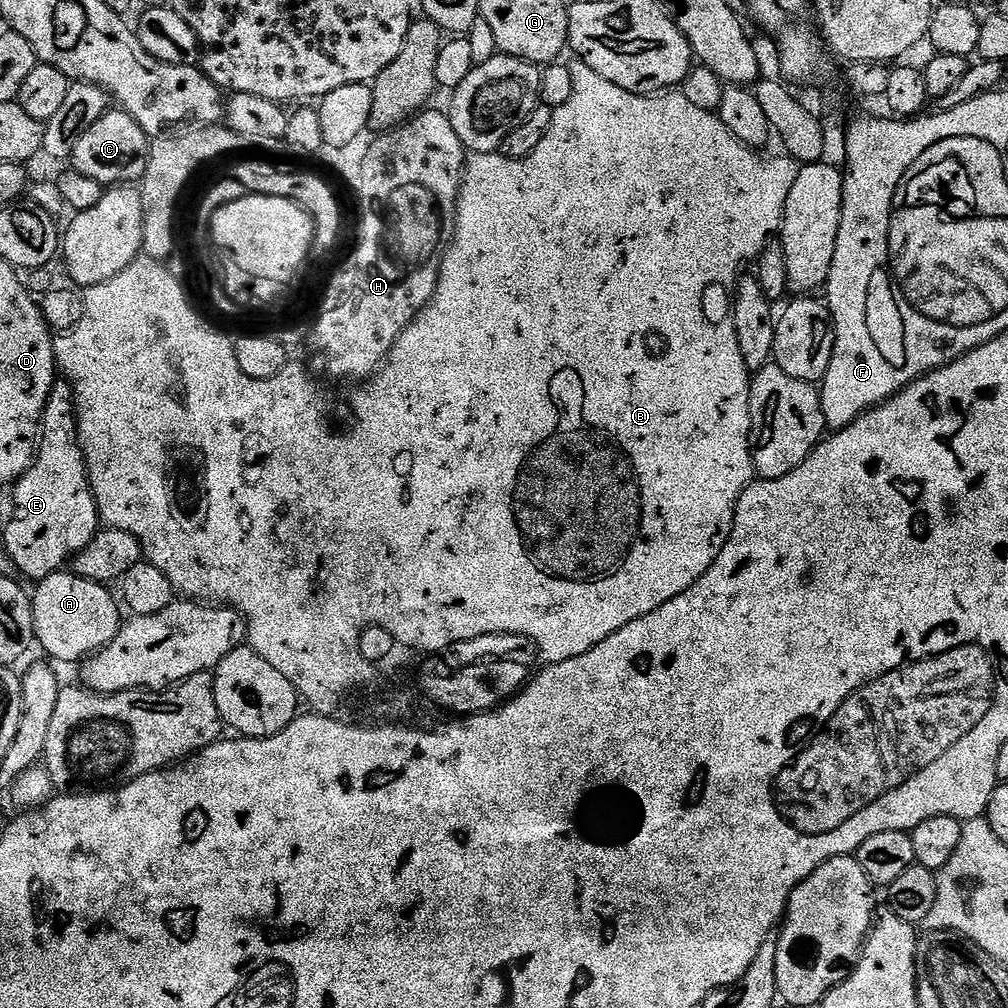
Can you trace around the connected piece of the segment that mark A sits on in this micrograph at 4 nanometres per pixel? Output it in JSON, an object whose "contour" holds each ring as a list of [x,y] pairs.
{"contour":[[[61,570],[51,572],[46,579],[39,581],[35,588],[36,593],[33,591],[30,596],[34,630],[36,631],[34,640],[37,645],[41,644],[54,659],[65,660],[68,664],[74,663],[75,660],[83,662],[93,652],[99,652],[100,649],[105,648],[120,633],[122,627],[120,612],[122,613],[122,608],[117,597],[113,593],[112,597],[105,585],[82,578],[71,570]]]}

